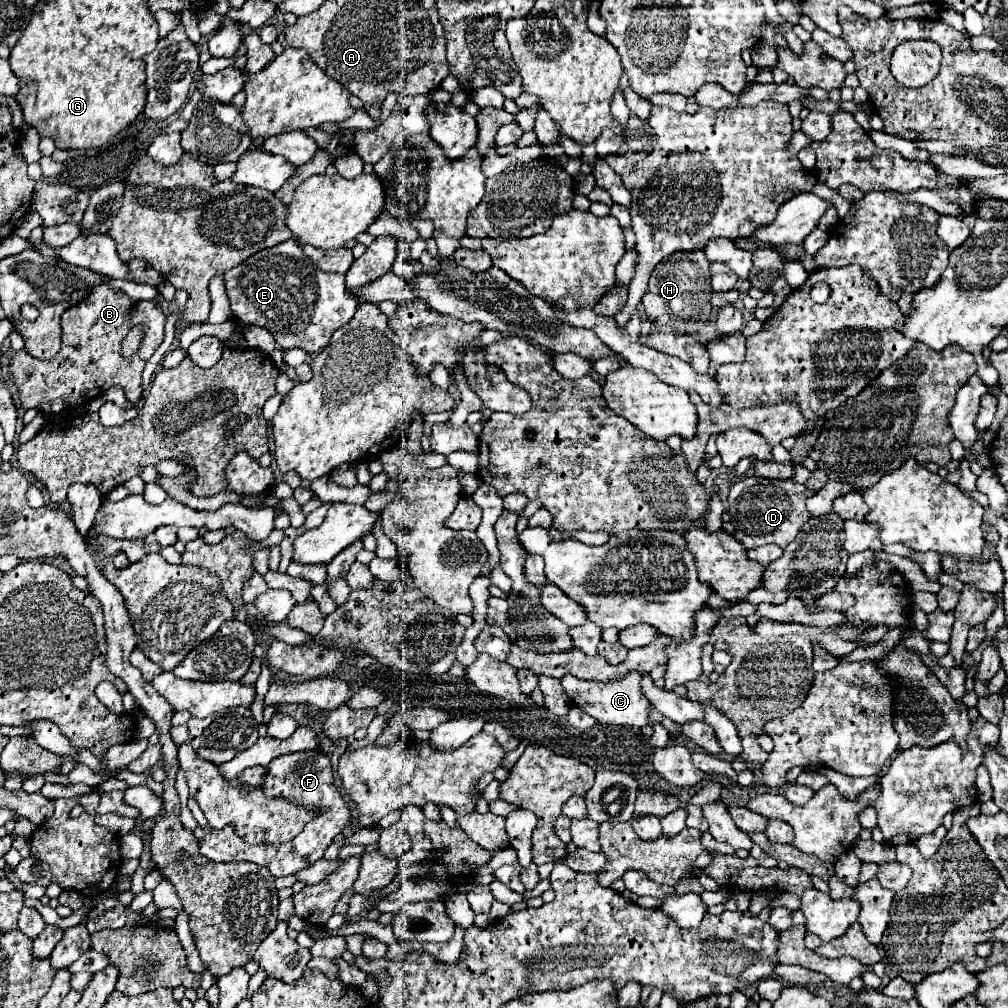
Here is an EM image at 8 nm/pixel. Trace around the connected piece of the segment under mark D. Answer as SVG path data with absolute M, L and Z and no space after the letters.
M747 477L735 483L729 489L729 515L735 525L733 537L745 545L747 549L755 549L767 543L775 543L779 547L785 547L791 543L797 533L801 531L803 523L809 519L807 509L805 509L805 499L809 491L805 485L793 483L791 479L787 481L771 481L771 479L761 479L761 477Z

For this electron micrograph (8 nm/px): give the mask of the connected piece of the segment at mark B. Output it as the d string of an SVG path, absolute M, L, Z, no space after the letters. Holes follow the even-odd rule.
M101 285L95 289L95 293L91 293L91 297L67 309L63 315L65 339L61 351L53 359L35 359L25 349L17 351L11 359L11 375L15 377L15 383L21 391L23 407L35 407L45 415L59 414L67 407L89 403L113 385L121 385L125 389L128 402L139 401L143 392L143 367L163 341L165 315L159 311L159 305L153 301L139 301L137 313L135 301ZM137 323L143 325L143 341L139 353L131 361L127 361L119 355L119 345L123 341L123 333L127 333L127 329Z

